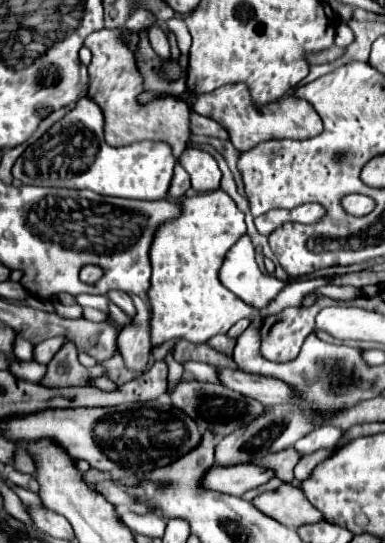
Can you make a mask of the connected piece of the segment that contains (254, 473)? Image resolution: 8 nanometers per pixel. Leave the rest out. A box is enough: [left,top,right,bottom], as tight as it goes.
[205,464,273,496]

